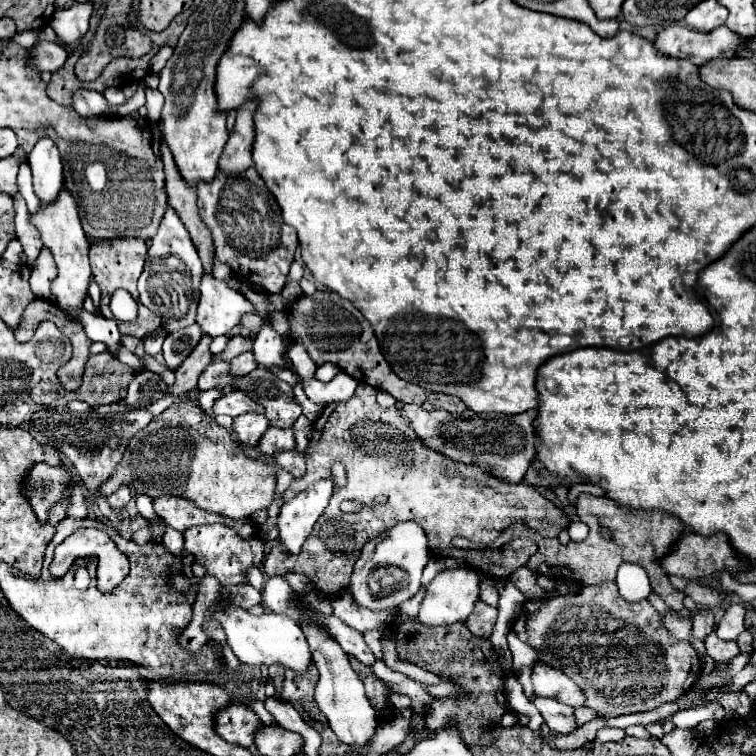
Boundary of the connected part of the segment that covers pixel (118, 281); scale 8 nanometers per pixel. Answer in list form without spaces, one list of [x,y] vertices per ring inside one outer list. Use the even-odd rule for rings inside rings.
[[[104,240],[104,242],[96,242],[94,246],[90,246],[90,264],[92,264],[94,282],[102,290],[102,304],[100,304],[102,316],[114,318],[114,314],[110,312],[110,298],[118,288],[132,292],[132,296],[138,300],[136,282],[138,282],[142,268],[144,268],[146,250],[148,250],[148,246],[144,240]]]

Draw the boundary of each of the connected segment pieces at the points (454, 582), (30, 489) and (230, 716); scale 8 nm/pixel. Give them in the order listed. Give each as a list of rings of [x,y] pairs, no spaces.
[[[464,566],[442,570],[426,588],[426,596],[420,604],[418,620],[424,626],[450,626],[454,622],[466,620],[476,600],[478,600],[478,574],[474,570],[464,568]]]
[[[36,464],[32,468],[26,494],[38,520],[46,520],[48,510],[62,498],[70,472],[70,468],[52,468],[48,464]]]
[[[232,704],[216,716],[216,732],[224,740],[240,744],[244,748],[250,748],[254,744],[254,728],[260,726],[260,718],[242,704]]]

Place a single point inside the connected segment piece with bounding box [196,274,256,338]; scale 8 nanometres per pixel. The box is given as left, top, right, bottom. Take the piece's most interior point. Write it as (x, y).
(219, 308)

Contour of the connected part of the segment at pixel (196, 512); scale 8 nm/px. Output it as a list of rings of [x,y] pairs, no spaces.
[[[162,496],[154,500],[154,512],[172,528],[184,532],[186,528],[200,526],[200,524],[212,524],[212,522],[224,522],[224,516],[206,512],[198,508],[196,504],[190,504],[190,500],[182,500],[182,496]]]

